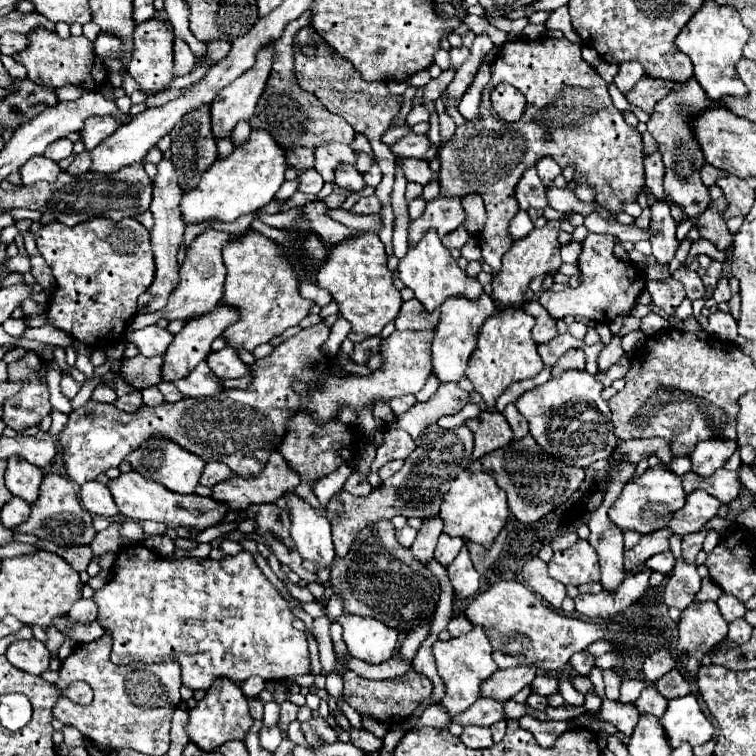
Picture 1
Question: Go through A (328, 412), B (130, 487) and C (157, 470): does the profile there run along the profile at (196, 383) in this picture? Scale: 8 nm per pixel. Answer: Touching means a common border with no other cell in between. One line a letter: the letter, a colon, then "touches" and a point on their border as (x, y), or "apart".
A: touches (203, 396)
B: apart
C: apart

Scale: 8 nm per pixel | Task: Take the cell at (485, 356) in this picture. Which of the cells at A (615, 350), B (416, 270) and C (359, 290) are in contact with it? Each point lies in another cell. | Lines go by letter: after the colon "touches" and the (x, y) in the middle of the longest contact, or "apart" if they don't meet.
A: apart
B: apart
C: apart

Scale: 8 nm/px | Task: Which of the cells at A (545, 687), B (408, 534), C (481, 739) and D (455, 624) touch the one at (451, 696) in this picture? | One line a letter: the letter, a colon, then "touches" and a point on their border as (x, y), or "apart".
A: apart
B: apart
C: apart
D: touches (464, 633)

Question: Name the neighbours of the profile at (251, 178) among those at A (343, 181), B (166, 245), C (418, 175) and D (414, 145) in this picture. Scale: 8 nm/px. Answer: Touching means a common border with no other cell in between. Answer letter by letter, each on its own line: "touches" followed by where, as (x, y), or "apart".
A: apart
B: touches (180, 210)
C: apart
D: apart

